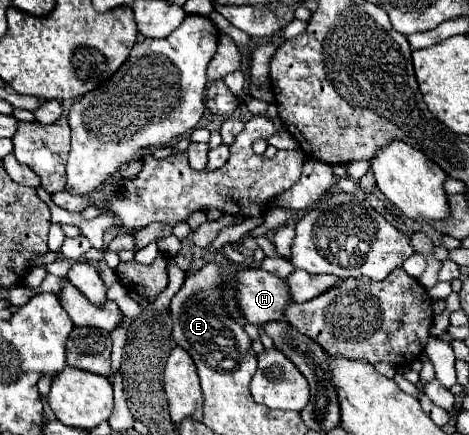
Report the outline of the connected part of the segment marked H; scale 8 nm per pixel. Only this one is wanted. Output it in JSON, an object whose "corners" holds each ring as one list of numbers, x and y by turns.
{"corners":[[247,268,237,274,237,300,243,316,253,324,281,320,285,308,293,302,285,280,263,272,263,268]]}

